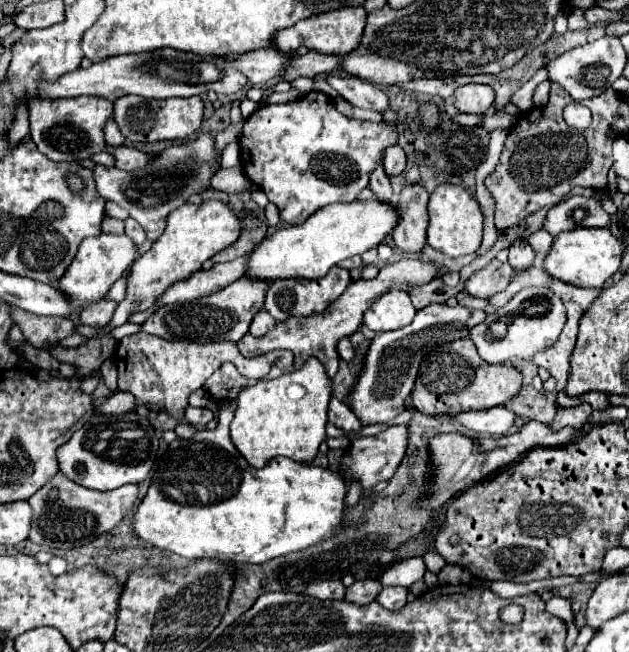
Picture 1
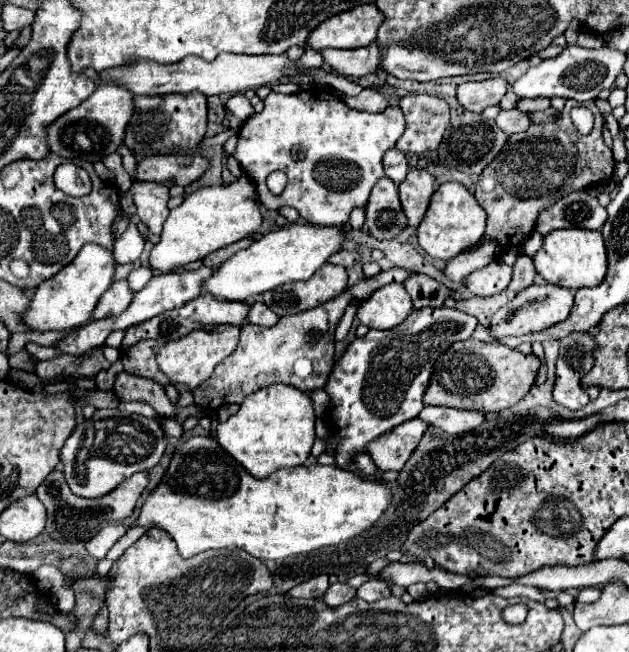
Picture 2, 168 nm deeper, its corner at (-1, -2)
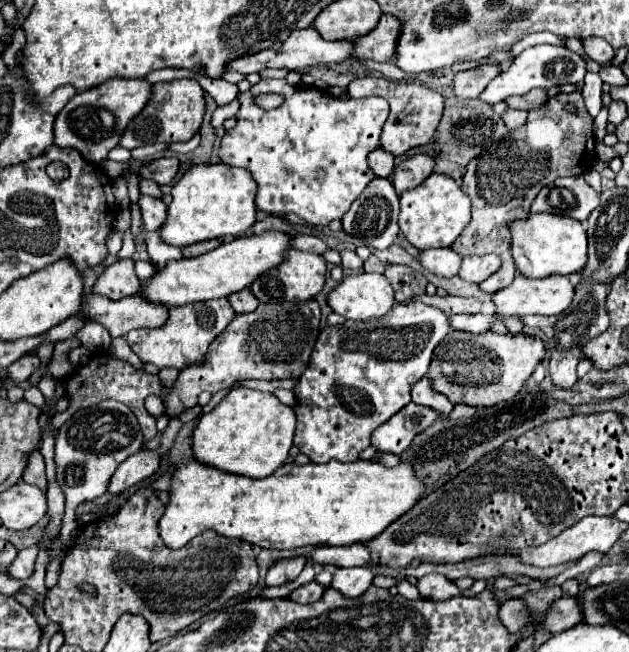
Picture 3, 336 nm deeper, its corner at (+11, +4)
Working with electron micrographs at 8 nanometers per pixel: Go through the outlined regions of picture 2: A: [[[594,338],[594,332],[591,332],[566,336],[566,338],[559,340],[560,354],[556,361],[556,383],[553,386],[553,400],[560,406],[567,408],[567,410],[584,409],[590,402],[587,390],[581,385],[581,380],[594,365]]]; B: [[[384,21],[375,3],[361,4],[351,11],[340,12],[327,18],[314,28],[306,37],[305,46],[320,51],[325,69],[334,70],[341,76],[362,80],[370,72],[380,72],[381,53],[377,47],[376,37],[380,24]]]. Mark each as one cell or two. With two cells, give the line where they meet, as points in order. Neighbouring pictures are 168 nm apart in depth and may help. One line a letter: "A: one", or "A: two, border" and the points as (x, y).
A: one
B: two, border (374, 41), (357, 48), (326, 47), (319, 50)

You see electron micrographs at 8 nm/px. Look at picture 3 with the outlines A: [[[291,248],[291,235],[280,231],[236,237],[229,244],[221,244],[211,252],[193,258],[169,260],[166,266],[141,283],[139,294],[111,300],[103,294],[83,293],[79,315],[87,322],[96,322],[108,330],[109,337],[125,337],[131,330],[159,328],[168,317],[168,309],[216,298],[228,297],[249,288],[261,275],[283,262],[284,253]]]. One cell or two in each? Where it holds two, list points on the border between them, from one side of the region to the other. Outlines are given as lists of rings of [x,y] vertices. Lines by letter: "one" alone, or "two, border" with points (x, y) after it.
A: two, border (138, 296), (155, 305), (163, 305), (168, 308)

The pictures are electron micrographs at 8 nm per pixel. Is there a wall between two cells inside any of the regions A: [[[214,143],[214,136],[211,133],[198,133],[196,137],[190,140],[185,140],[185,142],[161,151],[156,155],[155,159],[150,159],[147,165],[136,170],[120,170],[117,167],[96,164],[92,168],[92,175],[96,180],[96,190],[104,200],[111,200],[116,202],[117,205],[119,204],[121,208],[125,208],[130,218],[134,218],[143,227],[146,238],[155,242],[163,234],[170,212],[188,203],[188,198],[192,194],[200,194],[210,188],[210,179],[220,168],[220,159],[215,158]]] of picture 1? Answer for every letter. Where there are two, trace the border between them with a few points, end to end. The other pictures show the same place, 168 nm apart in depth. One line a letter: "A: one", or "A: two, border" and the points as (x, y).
A: one

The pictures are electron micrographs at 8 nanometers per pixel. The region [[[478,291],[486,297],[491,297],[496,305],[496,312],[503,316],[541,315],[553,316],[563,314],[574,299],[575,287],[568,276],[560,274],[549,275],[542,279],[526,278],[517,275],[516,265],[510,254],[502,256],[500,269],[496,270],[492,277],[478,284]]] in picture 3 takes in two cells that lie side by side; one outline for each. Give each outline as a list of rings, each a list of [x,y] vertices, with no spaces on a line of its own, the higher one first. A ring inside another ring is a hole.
[[[506,254],[506,256],[502,256],[500,269],[496,270],[492,277],[480,282],[477,290],[484,293],[486,297],[492,297],[497,290],[502,290],[502,288],[509,286],[516,276],[517,271],[513,258],[510,254]]]
[[[553,274],[542,279],[531,279],[517,275],[509,286],[497,290],[491,299],[496,305],[496,312],[500,318],[503,316],[523,317],[526,315],[553,316],[564,313],[564,310],[574,299],[574,293],[574,284],[568,276]]]

